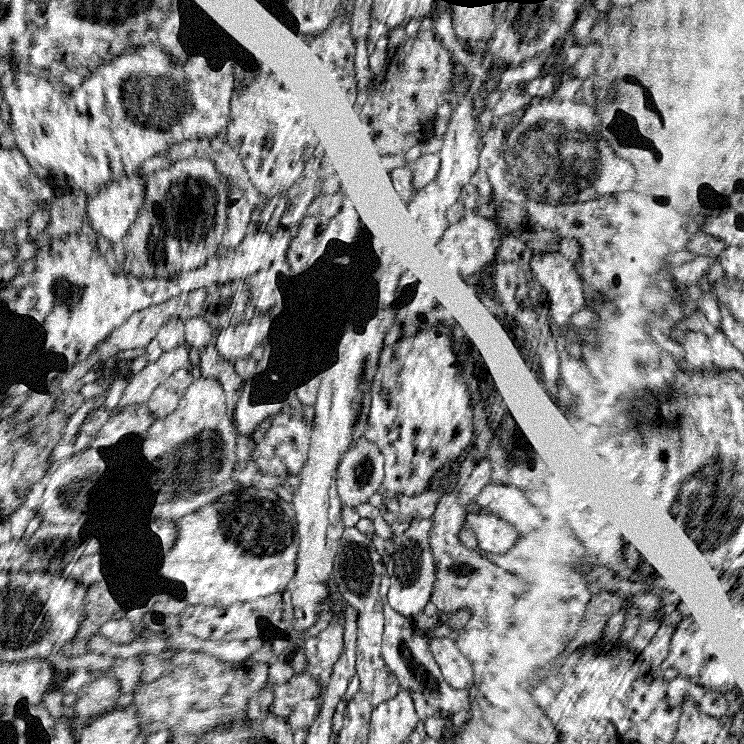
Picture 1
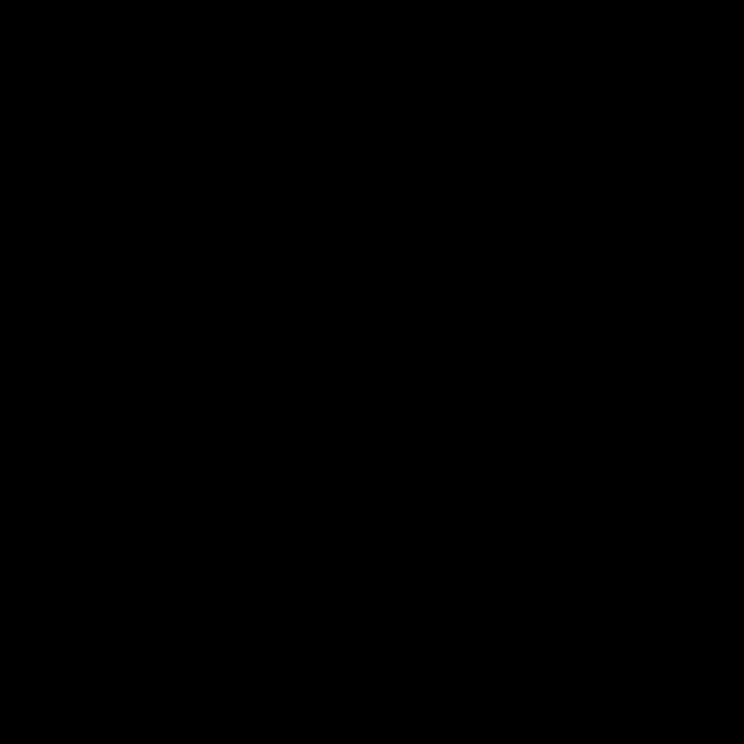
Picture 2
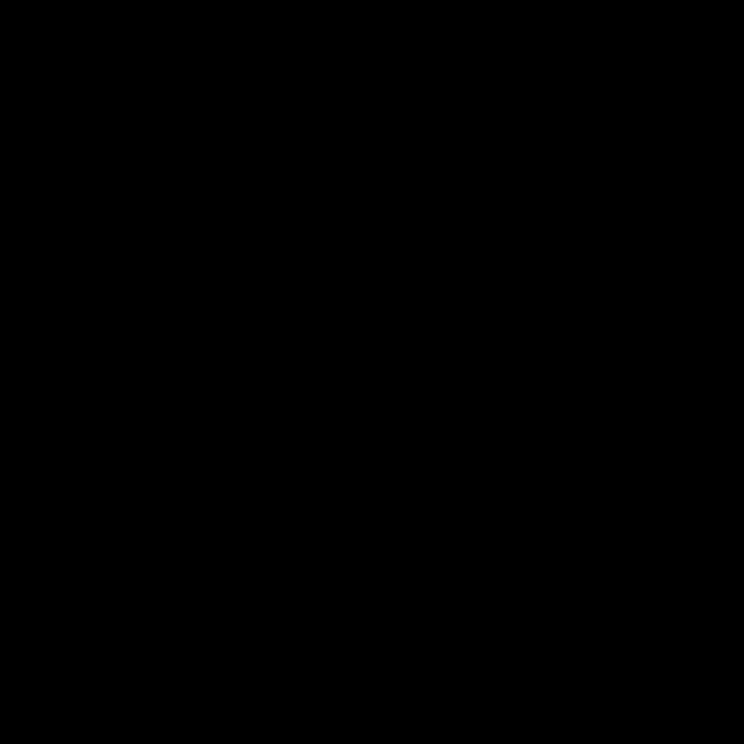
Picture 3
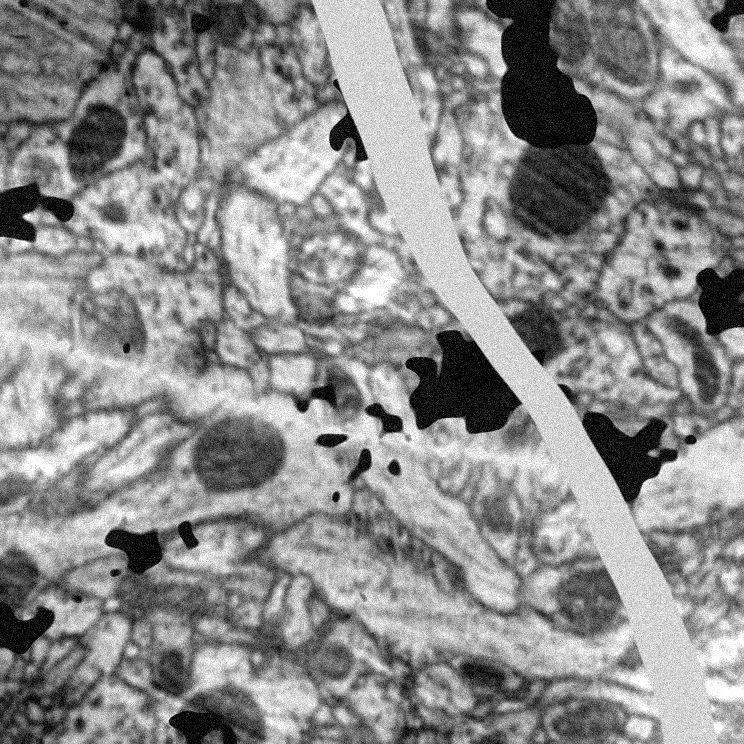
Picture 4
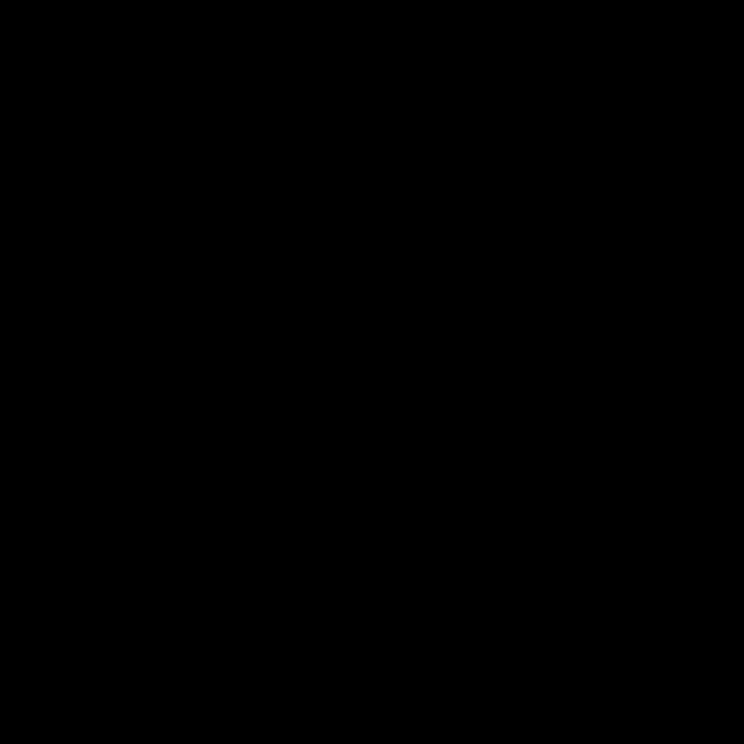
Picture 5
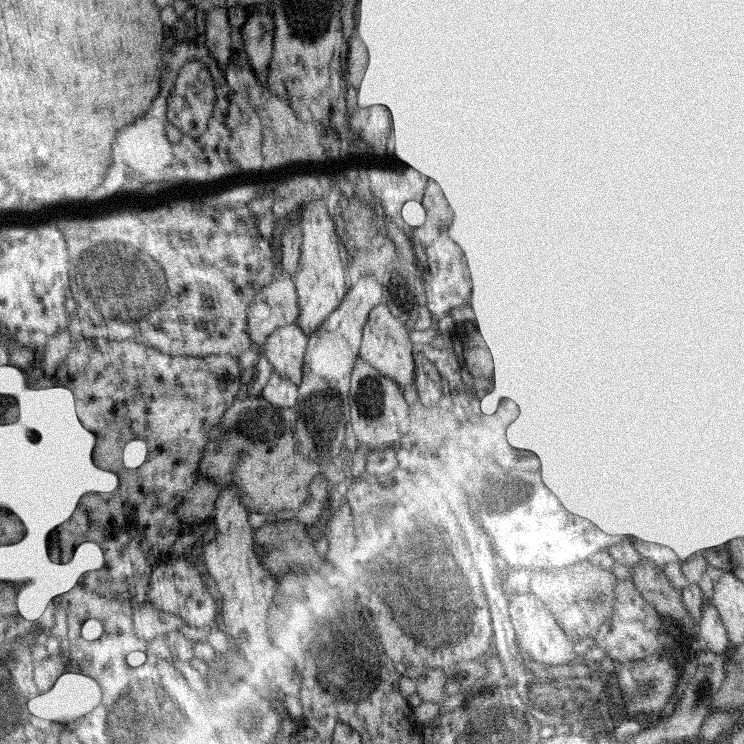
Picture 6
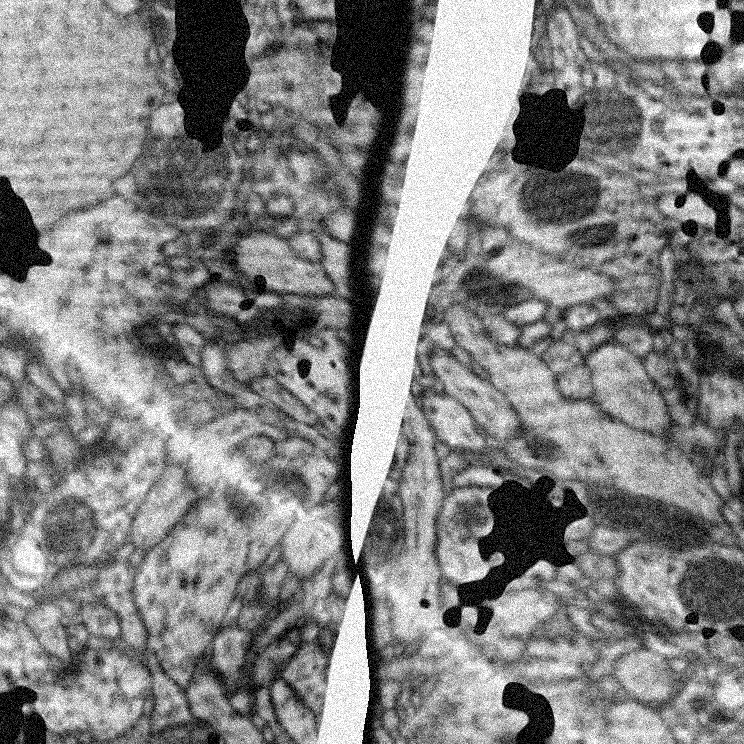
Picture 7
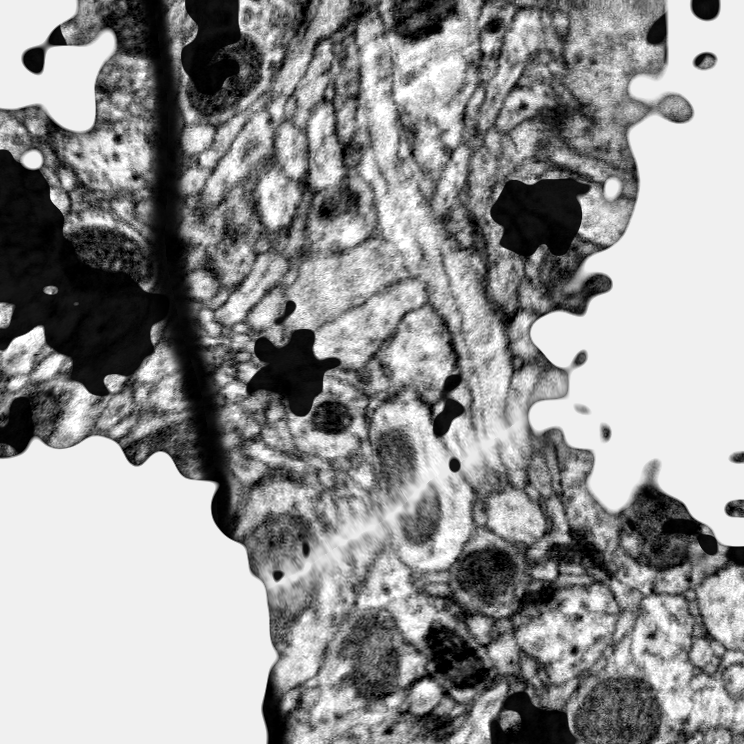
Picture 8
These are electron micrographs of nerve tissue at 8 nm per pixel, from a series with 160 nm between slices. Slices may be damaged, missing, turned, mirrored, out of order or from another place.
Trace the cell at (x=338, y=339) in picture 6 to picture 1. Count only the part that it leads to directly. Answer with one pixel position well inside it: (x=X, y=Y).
(x=410, y=570)

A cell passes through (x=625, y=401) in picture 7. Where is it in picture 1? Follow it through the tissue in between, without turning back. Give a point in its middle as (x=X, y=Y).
(x=139, y=392)

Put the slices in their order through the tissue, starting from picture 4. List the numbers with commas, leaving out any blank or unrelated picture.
4, 6, 8, 1, 7

